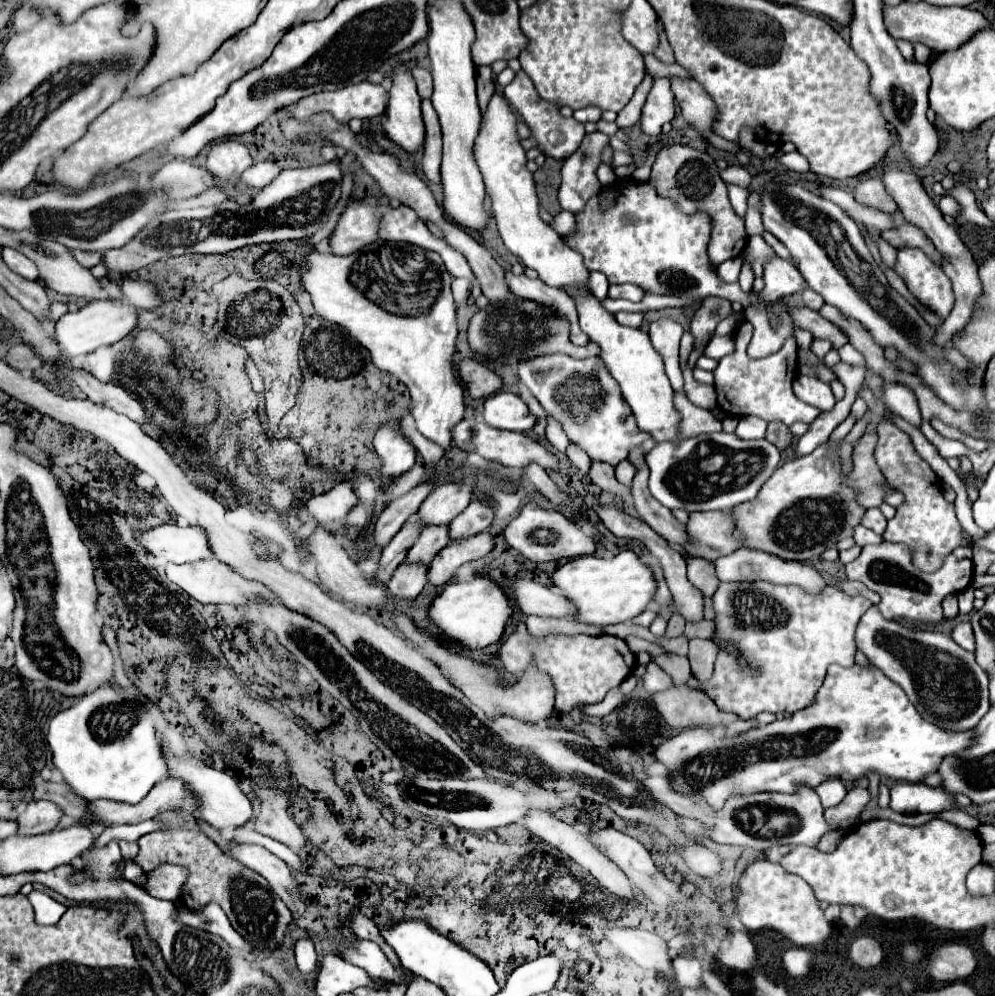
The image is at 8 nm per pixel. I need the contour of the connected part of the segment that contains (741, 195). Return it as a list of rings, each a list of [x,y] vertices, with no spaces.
[[[726,184],[730,202],[740,217],[745,217],[749,191],[732,184]]]

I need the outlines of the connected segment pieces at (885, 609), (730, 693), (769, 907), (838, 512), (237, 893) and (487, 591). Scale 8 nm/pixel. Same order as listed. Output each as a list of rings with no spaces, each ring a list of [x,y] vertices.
[[[888,541],[882,545],[866,545],[860,557],[846,565],[846,579],[862,581],[868,589],[876,591],[882,597],[878,609],[886,619],[912,619],[926,623],[938,623],[944,619],[944,597],[964,591],[970,585],[972,575],[972,561],[960,561],[954,555],[948,555],[946,563],[936,573],[924,573],[912,565],[912,553],[906,545]]]
[[[766,581],[754,583],[720,583],[718,591],[712,597],[716,609],[716,639],[718,641],[732,641],[742,651],[742,657],[758,669],[760,675],[744,675],[736,655],[722,651],[716,659],[716,669],[710,681],[698,683],[702,691],[706,691],[722,711],[732,711],[742,719],[752,719],[762,711],[770,711],[774,715],[790,717],[794,711],[808,707],[814,703],[814,695],[824,681],[828,665],[836,663],[842,667],[854,665],[856,645],[854,645],[854,631],[860,617],[872,605],[864,597],[848,597],[840,589],[828,585],[822,595],[810,595],[800,587],[794,585],[772,585]]]
[[[760,859],[752,863],[740,877],[740,895],[738,895],[738,919],[750,929],[774,929],[782,933],[796,947],[826,949],[834,939],[832,925],[824,919],[824,911],[818,907],[818,901],[812,893],[812,887],[798,875],[790,875],[780,863]]]
[[[842,441],[824,443],[810,455],[786,461],[782,467],[778,467],[778,471],[774,471],[774,475],[764,483],[762,491],[752,501],[746,501],[736,509],[732,509],[736,517],[736,527],[746,537],[746,547],[760,549],[788,561],[810,561],[818,559],[826,549],[836,547],[840,539],[852,537],[854,527],[860,525],[860,519],[866,513],[866,509],[858,507],[856,501],[858,491],[844,485],[848,473],[844,471],[842,465],[840,445]]]
[[[170,811],[158,815],[158,821],[162,821],[168,829],[158,833],[148,833],[138,839],[140,851],[136,855],[136,863],[150,873],[162,863],[174,863],[188,867],[190,875],[182,889],[182,903],[188,909],[202,911],[206,903],[218,903],[224,913],[228,915],[232,927],[258,951],[270,951],[272,943],[274,947],[282,947],[288,925],[292,923],[292,913],[282,903],[282,899],[268,887],[266,879],[258,875],[252,869],[246,869],[240,861],[228,857],[222,853],[222,849],[208,839],[196,825],[194,817],[188,817],[186,825],[180,825],[176,819],[188,817],[182,811]]]
[[[476,575],[472,581],[450,583],[442,595],[438,595],[430,607],[430,621],[434,627],[462,643],[464,647],[478,649],[498,643],[506,625],[512,619],[512,601],[504,593],[502,585],[488,579],[486,575]]]

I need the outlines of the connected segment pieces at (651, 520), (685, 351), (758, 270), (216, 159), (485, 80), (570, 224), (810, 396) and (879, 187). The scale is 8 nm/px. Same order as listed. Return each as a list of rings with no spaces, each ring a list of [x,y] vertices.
[[[636,447],[630,451],[628,459],[638,467],[638,473],[632,483],[632,499],[634,509],[638,511],[638,517],[646,521],[658,535],[662,535],[672,545],[686,545],[686,527],[674,519],[672,511],[662,507],[648,491],[648,467],[644,461],[642,447]]]
[[[684,331],[684,337],[682,337],[682,343],[680,343],[680,361],[686,363],[690,351],[694,349],[694,341],[692,341],[692,335],[690,331]]]
[[[754,235],[748,238],[741,256],[743,263],[750,264],[755,274],[763,274],[764,264],[774,257],[774,249],[764,241],[761,235]]]
[[[216,141],[208,149],[206,167],[218,181],[222,181],[222,191],[228,195],[228,199],[234,199],[238,203],[248,203],[256,193],[256,189],[238,181],[238,177],[250,165],[252,157],[246,145],[238,141]]]
[[[482,65],[476,69],[476,81],[478,81],[478,103],[482,109],[486,109],[486,103],[490,101],[494,93],[494,73],[490,65]]]
[[[560,211],[550,223],[548,223],[554,231],[558,231],[560,235],[570,235],[576,229],[576,217],[570,211]]]
[[[800,375],[794,381],[794,393],[796,393],[798,399],[802,399],[808,405],[818,407],[820,411],[830,411],[834,407],[834,403],[836,403],[836,399],[834,399],[834,395],[830,391],[830,385],[826,385],[820,379],[806,377],[806,375]]]
[[[866,179],[866,181],[860,181],[856,187],[854,187],[854,197],[870,207],[876,207],[880,211],[886,211],[886,213],[894,213],[898,207],[894,203],[894,199],[890,199],[890,195],[886,193],[884,185],[880,179]]]

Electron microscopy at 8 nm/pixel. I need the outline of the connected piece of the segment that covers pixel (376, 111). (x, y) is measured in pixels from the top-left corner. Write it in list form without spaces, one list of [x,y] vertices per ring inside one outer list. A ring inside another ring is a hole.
[[[362,81],[342,91],[316,93],[300,99],[292,107],[292,117],[302,121],[320,111],[330,111],[340,123],[348,123],[350,119],[372,119],[386,111],[386,89]]]

